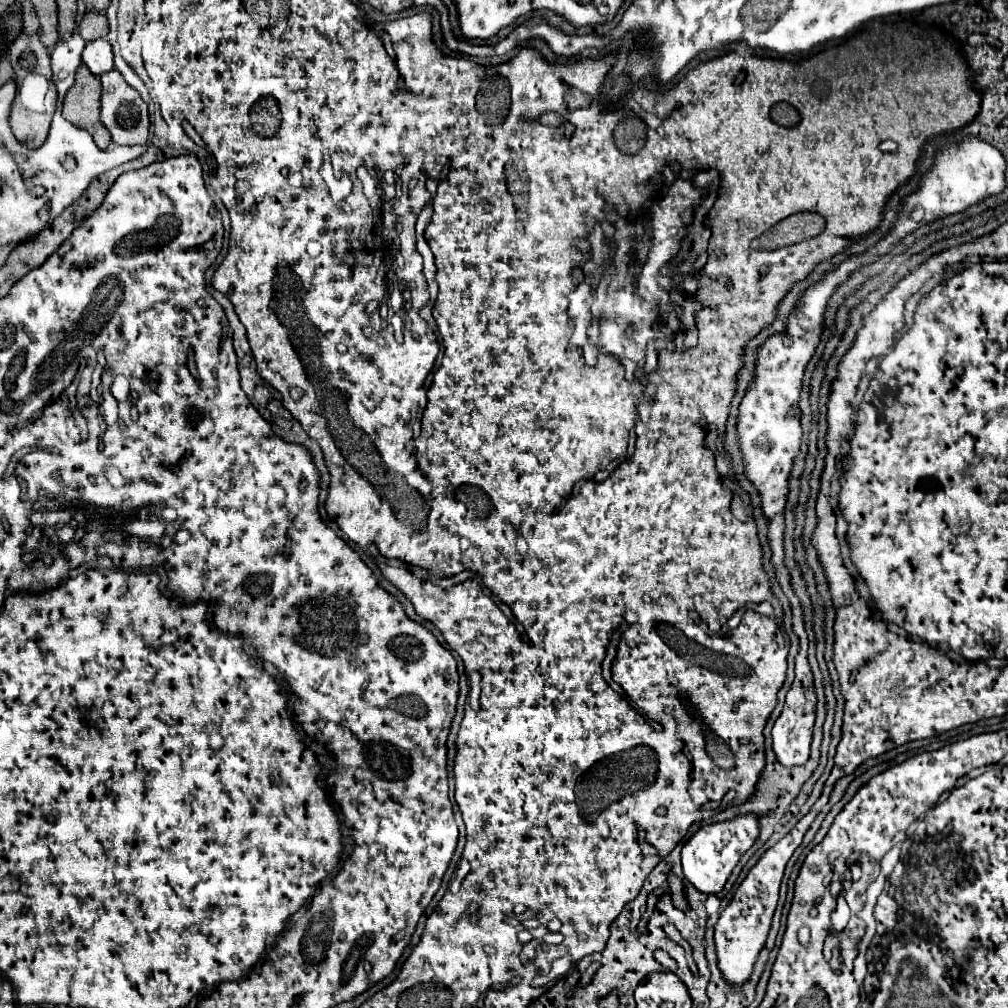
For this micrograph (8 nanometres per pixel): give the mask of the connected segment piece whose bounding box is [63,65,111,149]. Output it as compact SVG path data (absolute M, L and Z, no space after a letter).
M85 65L77 69L77 77L73 87L65 95L63 117L73 125L89 131L95 145L99 149L107 149L111 145L111 135L99 121L99 97L101 97L101 81L95 77Z

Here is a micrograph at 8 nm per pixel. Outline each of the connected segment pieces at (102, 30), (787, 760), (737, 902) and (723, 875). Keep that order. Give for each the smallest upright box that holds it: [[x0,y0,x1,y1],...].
[[79,11,109,41],[773,609,817,767],[715,885,779,985],[681,815,759,893]]

